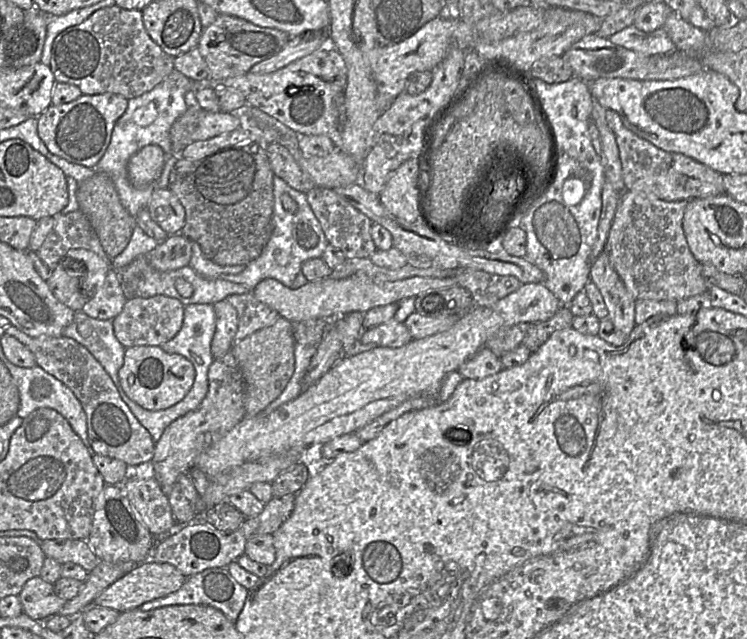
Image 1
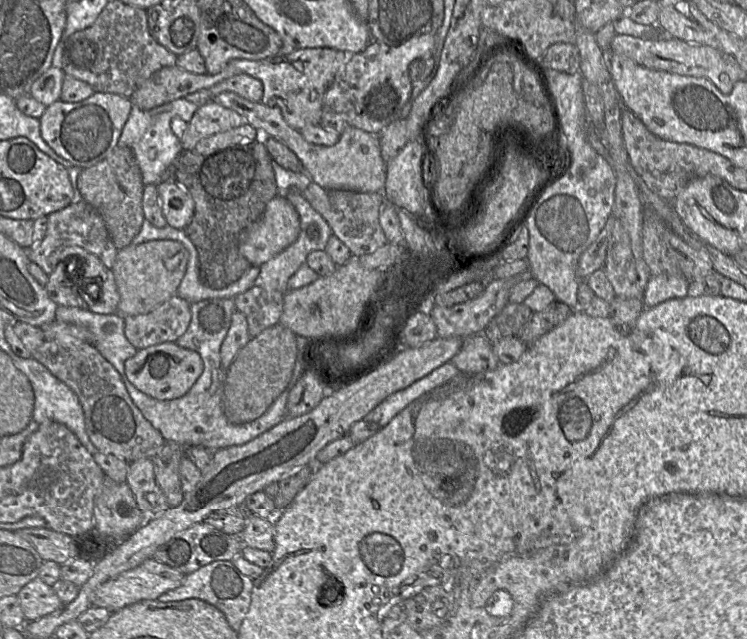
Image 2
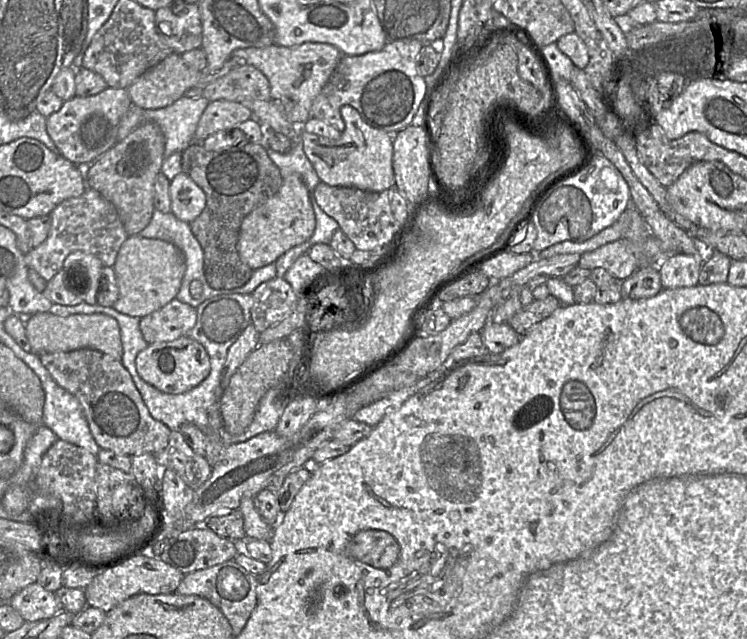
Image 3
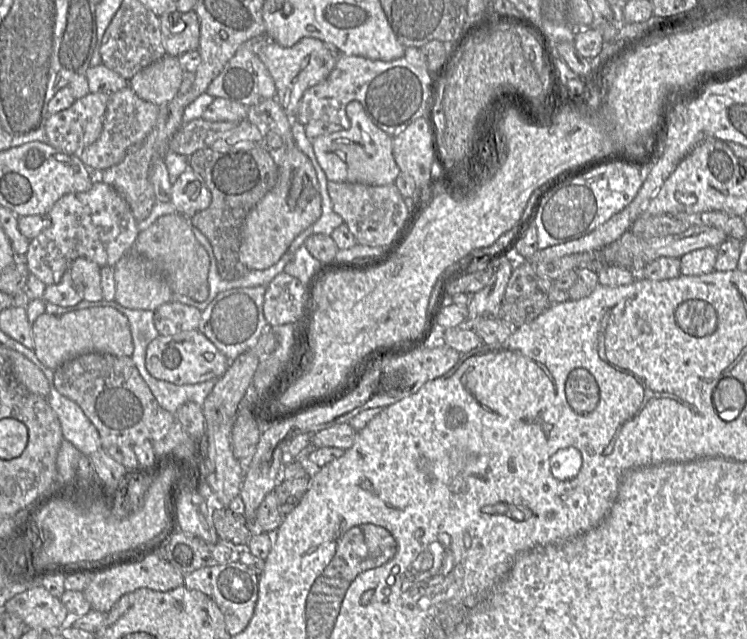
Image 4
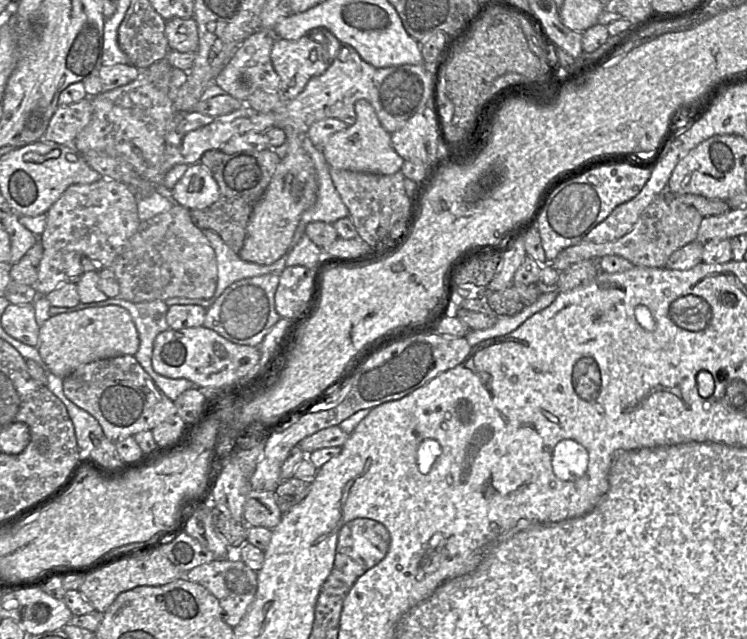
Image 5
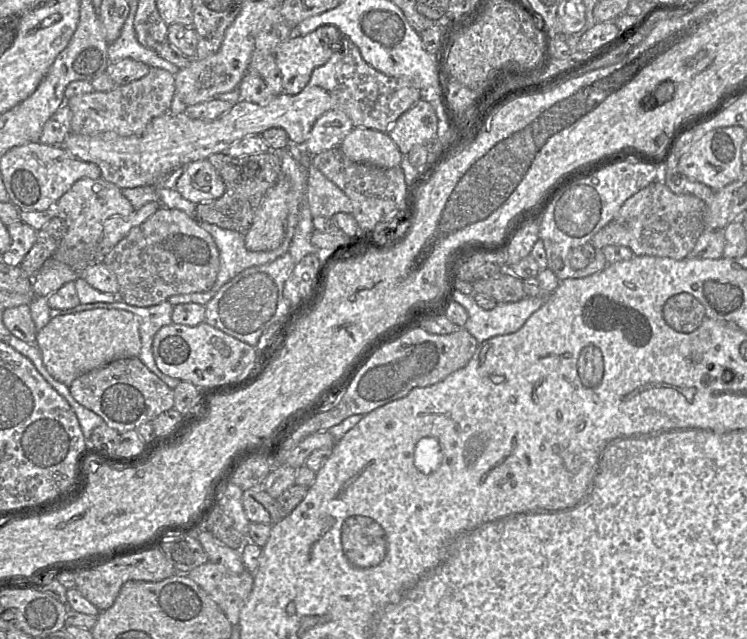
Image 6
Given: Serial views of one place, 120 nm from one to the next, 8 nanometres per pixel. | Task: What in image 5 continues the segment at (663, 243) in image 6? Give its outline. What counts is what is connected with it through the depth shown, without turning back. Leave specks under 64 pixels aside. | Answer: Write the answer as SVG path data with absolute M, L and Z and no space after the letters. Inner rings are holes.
M662 194L649 204L632 229L623 237L606 243L582 240L562 250L552 261L548 261L548 264L557 271L563 271L580 261L616 255L627 259L633 266L663 268L674 252L696 240L702 220L702 215L693 206L670 200Z

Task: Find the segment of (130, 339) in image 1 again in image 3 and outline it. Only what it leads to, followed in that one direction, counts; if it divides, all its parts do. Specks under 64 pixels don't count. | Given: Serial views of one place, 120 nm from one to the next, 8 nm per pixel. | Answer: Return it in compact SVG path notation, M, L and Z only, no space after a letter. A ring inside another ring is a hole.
M173 299L140 319L139 327L148 344L169 342L185 336L197 320L196 308Z

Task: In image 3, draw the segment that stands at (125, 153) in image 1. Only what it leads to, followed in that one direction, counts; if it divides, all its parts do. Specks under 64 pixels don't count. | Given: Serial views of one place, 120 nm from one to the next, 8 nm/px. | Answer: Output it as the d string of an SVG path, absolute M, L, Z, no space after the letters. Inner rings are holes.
M182 96L173 104L165 108L144 111L144 122L156 123L165 137L164 159L173 153L182 153L190 144L194 142L194 134L199 120L209 103L210 102L205 97L188 98L186 96Z

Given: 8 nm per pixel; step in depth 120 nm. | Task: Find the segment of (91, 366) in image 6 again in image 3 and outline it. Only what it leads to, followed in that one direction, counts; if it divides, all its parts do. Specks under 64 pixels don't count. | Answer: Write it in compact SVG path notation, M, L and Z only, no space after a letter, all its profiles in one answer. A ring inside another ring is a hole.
M50 311L31 315L25 323L26 334L37 355L53 352L68 352L81 348L90 348L108 354L117 361L121 361L123 346L120 328L117 320L102 313L73 314L58 316Z

